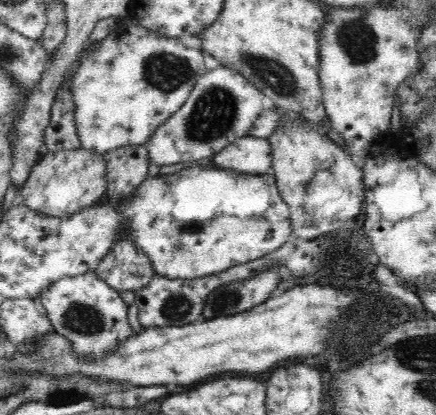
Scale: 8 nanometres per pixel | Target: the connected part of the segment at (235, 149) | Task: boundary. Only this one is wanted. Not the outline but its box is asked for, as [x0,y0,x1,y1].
[211,135,272,175]

